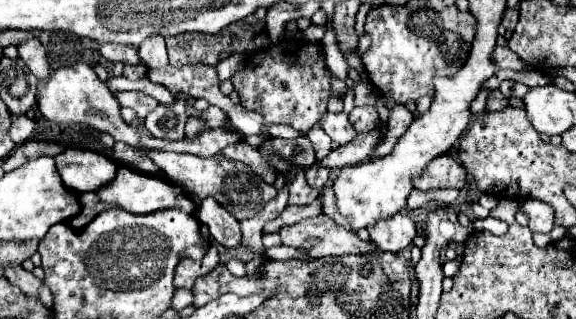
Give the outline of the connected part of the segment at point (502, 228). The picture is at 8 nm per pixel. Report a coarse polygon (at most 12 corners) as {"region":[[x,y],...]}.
{"region":[[496,217],[476,219],[478,231],[504,235],[508,225]]}

